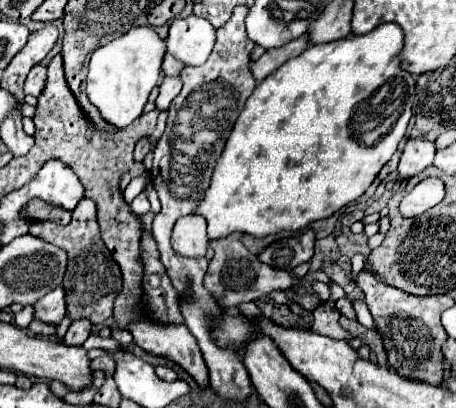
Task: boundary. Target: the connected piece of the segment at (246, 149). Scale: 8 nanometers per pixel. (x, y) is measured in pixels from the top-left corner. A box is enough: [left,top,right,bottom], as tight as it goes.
[194,22,416,240]

